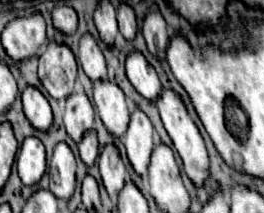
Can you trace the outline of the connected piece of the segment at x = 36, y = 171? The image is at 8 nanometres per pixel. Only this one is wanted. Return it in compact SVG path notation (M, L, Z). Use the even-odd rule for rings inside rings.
M38 137L24 139L16 157L16 165L24 185L34 185L40 181L40 177L46 171L46 157L44 157L44 145Z

